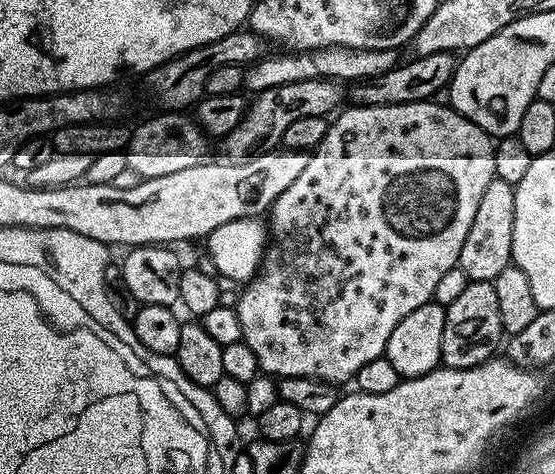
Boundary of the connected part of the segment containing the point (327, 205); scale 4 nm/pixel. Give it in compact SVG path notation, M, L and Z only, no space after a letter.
M438 102L347 106L337 116L339 119L330 123L324 141L320 141L320 145L314 148L308 165L304 165L304 173L300 173L300 177L296 177L296 181L292 181L292 185L288 185L288 189L284 189L284 193L280 193L280 197L271 203L268 212L268 242L260 259L258 274L241 288L242 296L236 302L242 342L248 345L248 349L252 349L252 353L256 353L258 366L265 374L284 379L312 377L335 385L349 384L354 374L368 365L368 361L385 356L392 329L396 329L396 325L400 325L408 313L431 302L440 277L444 277L448 269L458 266L460 249L464 249L464 237L468 237L468 229L472 229L472 217L476 217L476 209L480 209L480 197L484 197L484 189L488 189L490 182L495 179L494 143L491 136L465 119L459 111L445 102Z

